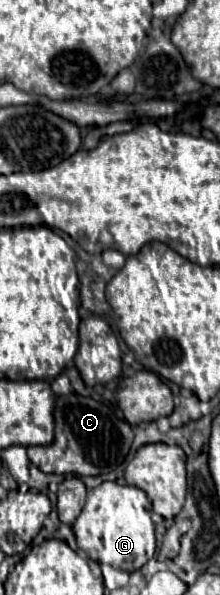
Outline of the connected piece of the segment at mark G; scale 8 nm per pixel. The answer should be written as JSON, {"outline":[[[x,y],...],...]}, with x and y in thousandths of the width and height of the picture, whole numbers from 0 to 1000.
{"outline":[[[473,808],[400,829],[391,849],[327,882],[355,923],[455,950],[509,950],[591,963],[627,960],[709,926],[700,879],[682,866],[691,845],[645,822],[532,808]]]}

